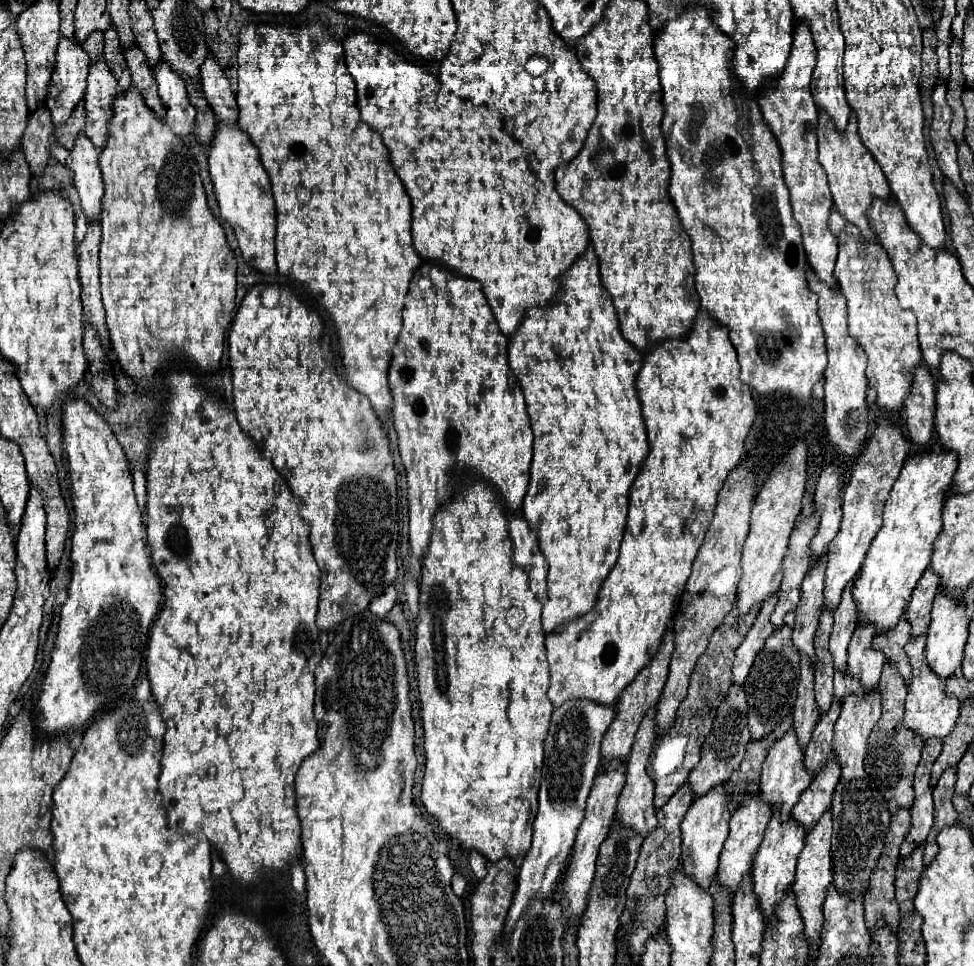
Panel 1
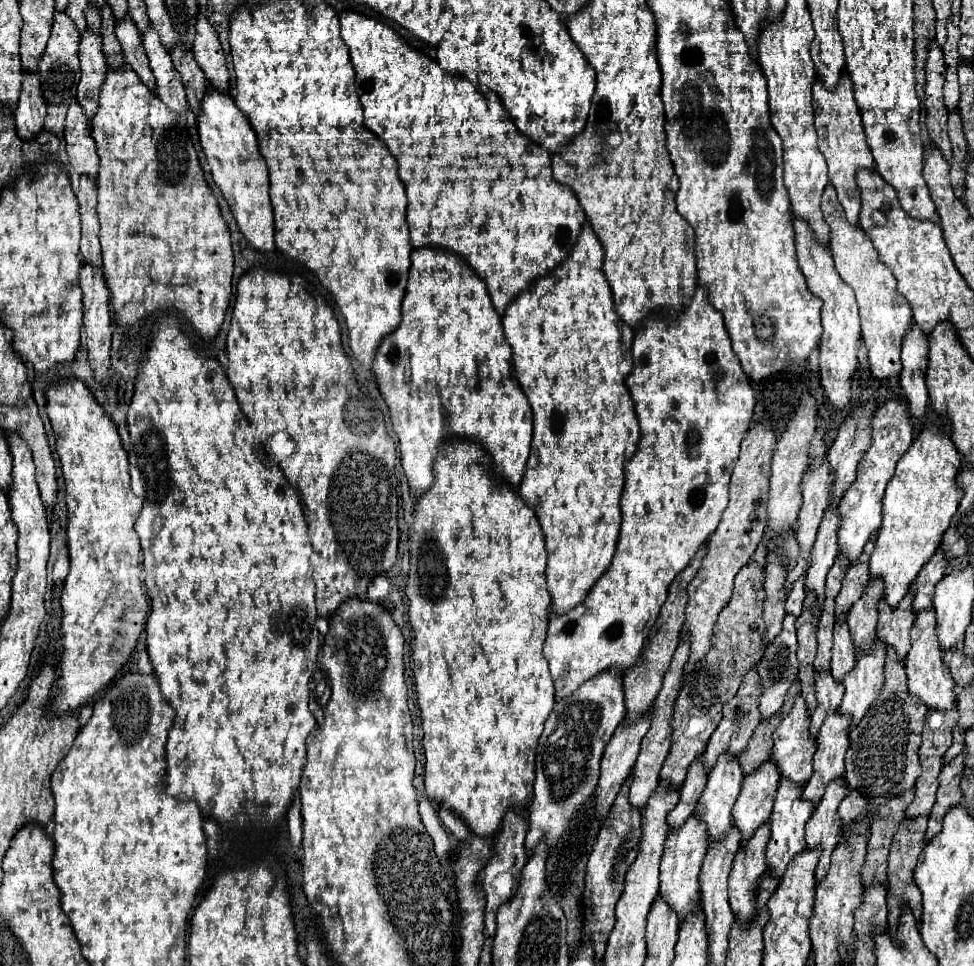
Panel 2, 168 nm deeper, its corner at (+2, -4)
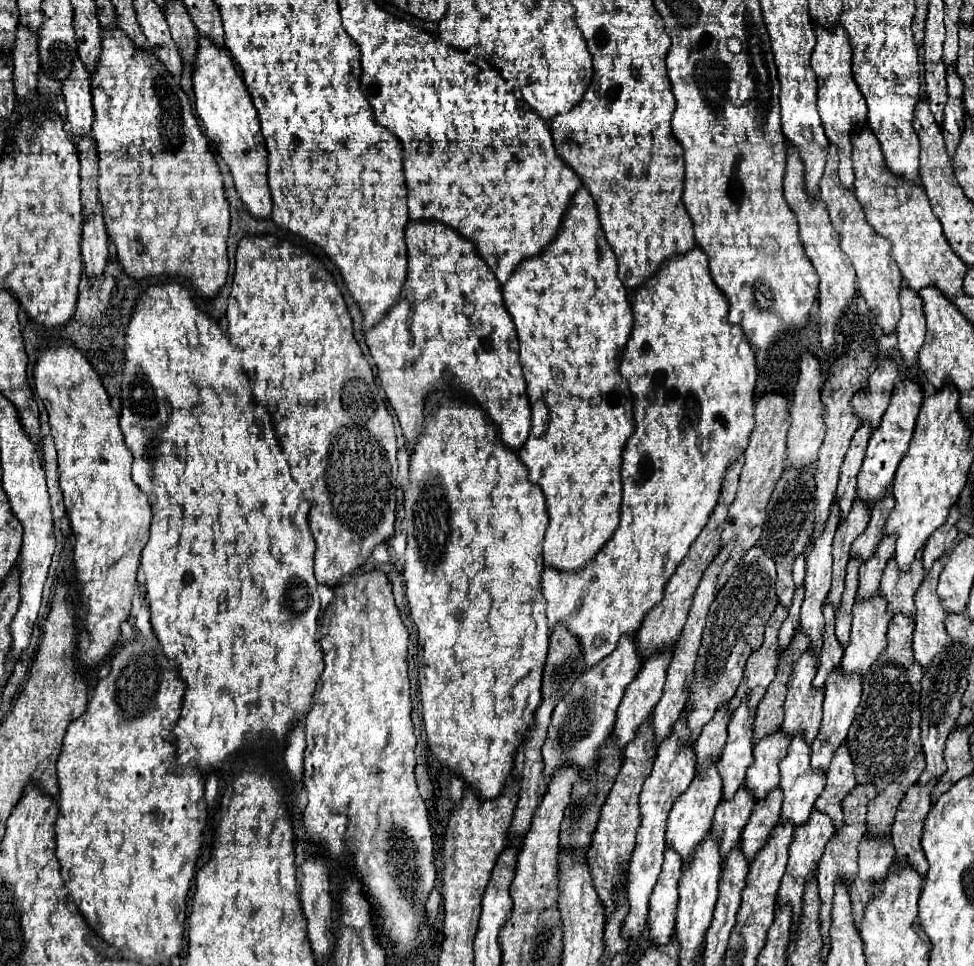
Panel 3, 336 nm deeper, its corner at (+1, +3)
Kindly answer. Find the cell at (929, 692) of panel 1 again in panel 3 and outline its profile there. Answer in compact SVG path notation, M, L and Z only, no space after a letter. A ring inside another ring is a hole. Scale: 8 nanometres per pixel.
M937 559L931 571L921 581L915 595L915 631L913 631L913 653L915 661L925 669L931 659L939 655L947 645L951 645L951 637L945 631L945 611L941 607L941 599L935 593L939 573L943 571L943 559Z

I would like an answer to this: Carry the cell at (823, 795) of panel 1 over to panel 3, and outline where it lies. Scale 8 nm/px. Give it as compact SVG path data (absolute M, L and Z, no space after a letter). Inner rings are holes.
M835 669L835 673L831 673L831 677L827 677L825 681L825 701L823 701L823 723L821 729L815 737L815 741L811 743L811 765L815 769L827 769L829 761L835 753L835 749L845 741L847 731L853 723L855 717L855 707L859 705L861 699L861 677L855 677L855 673L851 673L851 677L847 677L847 673L843 673L843 669Z

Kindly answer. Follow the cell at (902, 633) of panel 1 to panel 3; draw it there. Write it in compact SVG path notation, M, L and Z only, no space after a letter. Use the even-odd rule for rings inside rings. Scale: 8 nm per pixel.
M923 549L917 553L915 561L911 563L911 569L907 573L903 573L897 565L895 565L895 557L891 557L891 561L887 563L885 571L883 571L883 579L881 579L881 595L887 599L887 609L889 613L905 613L905 615L915 615L915 605L913 605L913 597L917 587L921 585L923 577L925 577L925 569L921 565L921 555Z

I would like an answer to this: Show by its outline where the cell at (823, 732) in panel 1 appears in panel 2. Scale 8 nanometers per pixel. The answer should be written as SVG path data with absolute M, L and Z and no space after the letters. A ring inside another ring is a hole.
M820 672L820 676L816 676L816 698L818 698L818 706L816 712L810 716L812 724L810 724L810 734L812 738L818 736L820 726L824 724L826 716L830 712L836 712L840 708L840 700L844 694L844 686L834 682L830 672Z

